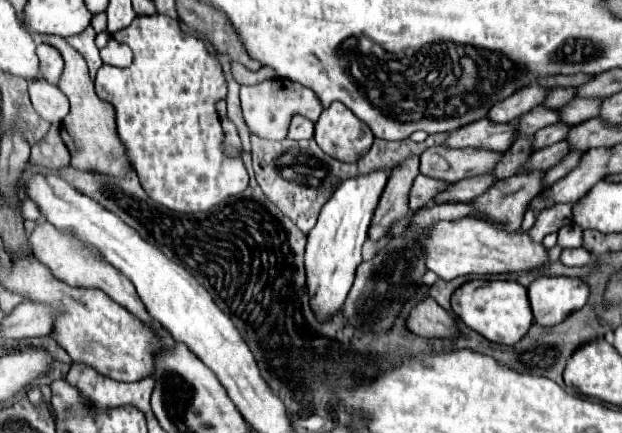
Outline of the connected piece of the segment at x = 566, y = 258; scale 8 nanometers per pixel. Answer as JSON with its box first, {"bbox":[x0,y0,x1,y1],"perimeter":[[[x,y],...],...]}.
{"bbox":[561,248,591,266],"perimeter":[[[567,248],[561,252],[561,262],[565,266],[585,266],[589,262],[591,254],[585,248]]]}

